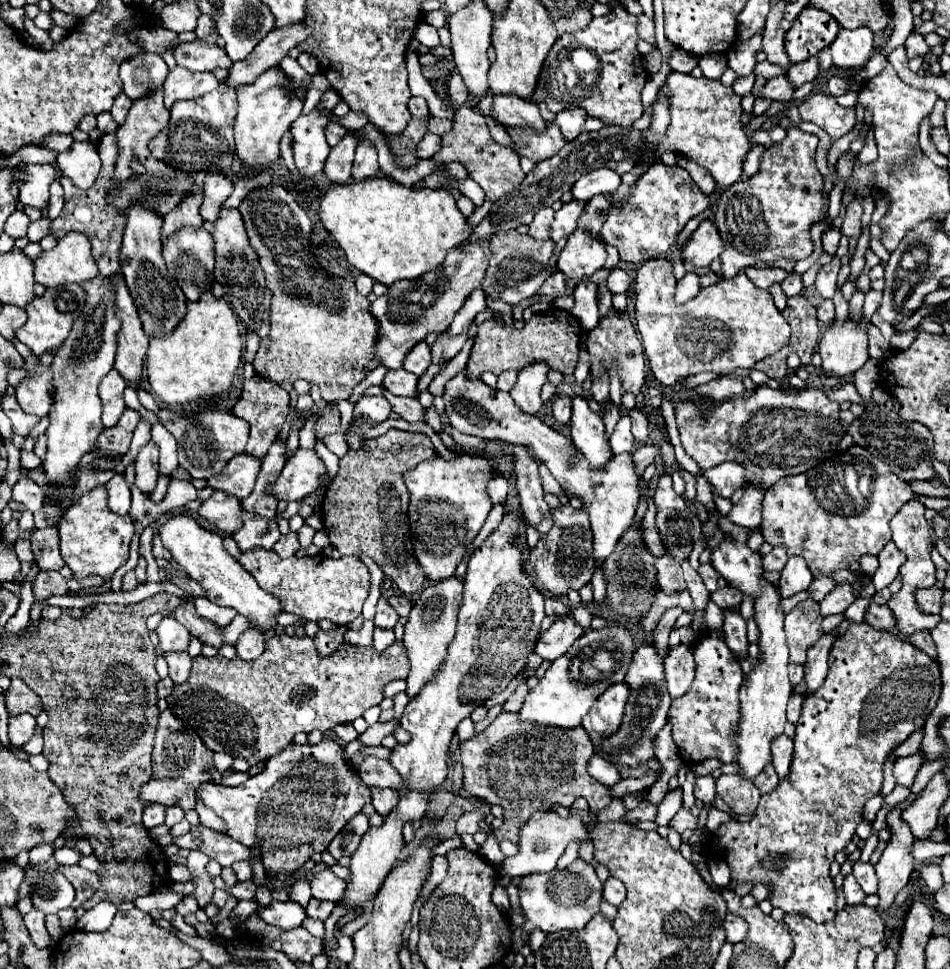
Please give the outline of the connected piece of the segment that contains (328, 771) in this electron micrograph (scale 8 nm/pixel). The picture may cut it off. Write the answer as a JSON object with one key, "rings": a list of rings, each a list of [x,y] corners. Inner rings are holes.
{"rings":[[[333,739],[319,745],[287,745],[279,755],[269,757],[267,767],[237,787],[205,783],[197,789],[205,807],[213,809],[227,823],[227,835],[245,847],[257,847],[267,873],[295,873],[311,859],[313,841],[327,831],[341,831],[345,823],[371,801],[369,787],[343,759],[343,749]]]}

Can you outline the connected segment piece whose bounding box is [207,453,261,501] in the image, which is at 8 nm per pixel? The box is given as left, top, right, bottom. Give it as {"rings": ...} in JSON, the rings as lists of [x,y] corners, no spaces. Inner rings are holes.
{"rings":[[[241,453],[229,461],[223,473],[209,477],[207,485],[213,489],[221,489],[229,495],[235,495],[239,501],[243,501],[253,491],[259,469],[261,469],[261,461],[257,461],[257,457],[249,457],[247,453]]]}

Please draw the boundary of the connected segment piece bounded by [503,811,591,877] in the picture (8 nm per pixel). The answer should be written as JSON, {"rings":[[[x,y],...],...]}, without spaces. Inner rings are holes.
{"rings":[[[537,811],[531,815],[531,819],[527,821],[525,827],[521,827],[521,839],[519,839],[519,853],[515,857],[507,857],[503,861],[503,871],[509,877],[525,877],[531,873],[549,873],[555,869],[557,859],[565,853],[567,845],[571,841],[575,843],[583,843],[583,841],[591,841],[589,837],[589,827],[581,821],[579,815],[569,815],[569,817],[561,817],[553,811]]]}

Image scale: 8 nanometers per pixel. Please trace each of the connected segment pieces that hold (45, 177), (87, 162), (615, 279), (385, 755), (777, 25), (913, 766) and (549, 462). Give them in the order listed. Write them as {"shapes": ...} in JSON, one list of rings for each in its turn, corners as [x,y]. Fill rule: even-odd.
{"shapes":[[[[21,165],[15,173],[19,179],[19,201],[43,211],[49,205],[49,187],[57,179],[53,165]]],[[[75,141],[71,149],[57,155],[57,165],[79,189],[89,189],[101,171],[101,159],[93,143]]],[[[619,267],[611,269],[611,273],[607,277],[607,287],[609,287],[611,293],[625,293],[625,291],[629,291],[629,275],[623,269],[619,269]]],[[[363,745],[360,752],[364,755],[375,755],[376,757],[384,760],[389,760],[391,755],[391,749],[382,745],[379,746],[367,746]]],[[[781,1],[777,7],[769,11],[765,33],[763,33],[763,51],[767,53],[767,61],[773,65],[779,65],[781,69],[789,69],[791,61],[785,53],[785,31],[781,29],[781,19],[785,11],[785,1]]],[[[915,753],[911,757],[901,757],[895,761],[893,765],[893,775],[895,775],[895,781],[897,785],[903,785],[903,787],[911,787],[913,781],[915,781],[915,775],[919,771],[923,763],[923,755],[921,753]]],[[[465,371],[457,373],[451,381],[447,381],[443,401],[451,427],[455,427],[457,431],[485,439],[499,439],[513,445],[525,445],[529,453],[533,453],[533,457],[537,457],[541,463],[547,465],[547,469],[559,481],[559,485],[567,495],[573,495],[583,501],[583,509],[591,519],[595,559],[603,561],[605,557],[609,557],[609,553],[613,553],[615,543],[621,539],[623,531],[631,525],[635,517],[637,499],[639,499],[637,491],[639,477],[633,469],[631,453],[615,455],[603,469],[591,471],[589,463],[585,461],[585,455],[575,449],[569,437],[557,433],[535,415],[519,411],[509,393],[491,389],[481,379],[475,381],[467,379]]]]}

